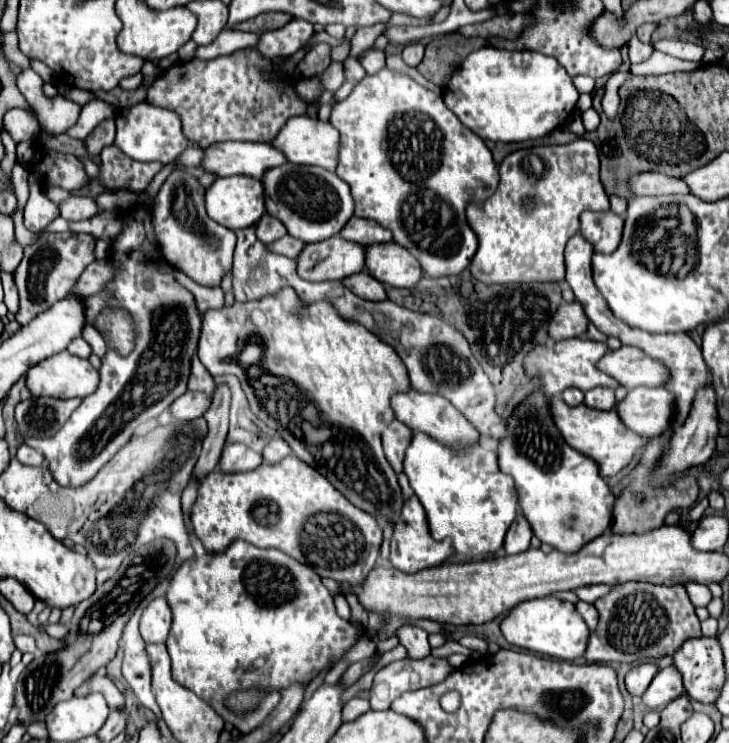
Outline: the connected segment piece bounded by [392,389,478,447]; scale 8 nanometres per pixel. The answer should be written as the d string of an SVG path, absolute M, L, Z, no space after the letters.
M414 389L408 393L398 393L392 399L392 409L396 413L396 419L406 423L410 429L424 431L424 433L432 435L434 439L440 439L448 445L460 447L460 445L472 445L478 441L478 431L464 419L464 415L460 415L460 411L456 411L456 407L452 407L452 403L448 403L448 399L444 399L440 395L418 393Z

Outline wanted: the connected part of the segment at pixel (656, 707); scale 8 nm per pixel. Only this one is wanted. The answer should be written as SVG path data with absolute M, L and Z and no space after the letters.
M670 665L670 667L660 669L656 673L654 681L650 683L650 687L642 695L642 703L650 711L660 711L668 703L672 703L676 697L680 697L682 691L684 691L684 687L682 687L680 673Z

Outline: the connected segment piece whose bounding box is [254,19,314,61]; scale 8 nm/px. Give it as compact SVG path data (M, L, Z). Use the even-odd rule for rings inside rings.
M292 19L292 21L294 23L288 23L276 31L262 33L254 49L268 61L276 57L294 55L310 39L314 29L312 29L312 23L304 19Z

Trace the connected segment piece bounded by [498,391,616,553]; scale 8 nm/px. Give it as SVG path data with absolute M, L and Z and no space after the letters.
M544 391L520 401L506 417L506 437L498 443L498 465L514 479L518 505L534 535L558 551L574 553L610 529L616 497L598 473L598 463L572 449L558 431Z

